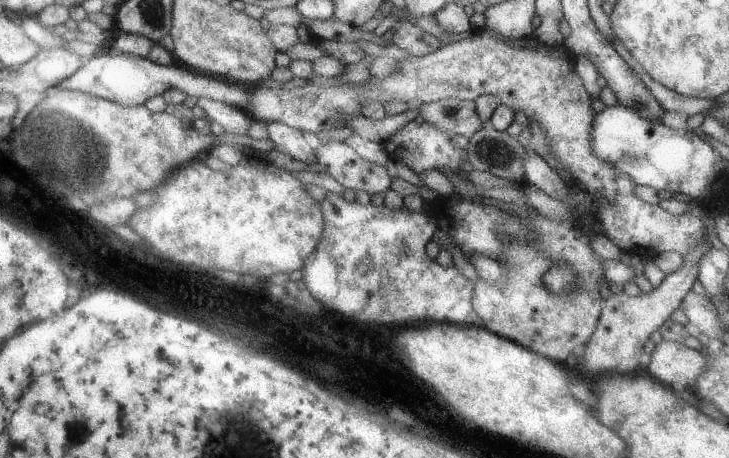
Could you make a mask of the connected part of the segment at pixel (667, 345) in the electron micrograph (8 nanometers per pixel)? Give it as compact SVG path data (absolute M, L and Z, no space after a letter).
M662 340L656 345L650 363L643 371L668 386L695 383L707 368L707 360L701 352L672 341Z

